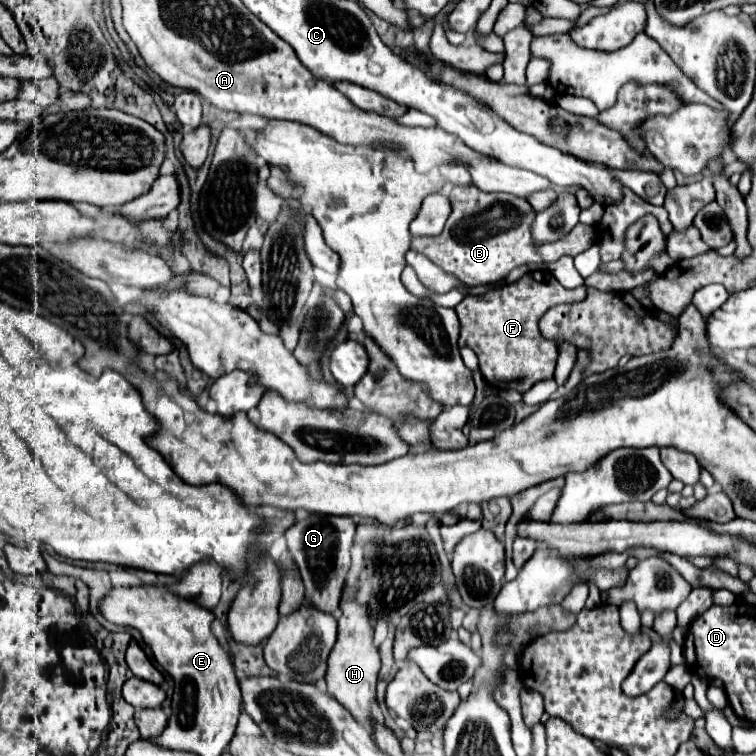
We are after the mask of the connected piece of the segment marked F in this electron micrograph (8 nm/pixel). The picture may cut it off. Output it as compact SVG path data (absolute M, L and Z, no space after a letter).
M530 271L516 283L504 285L502 289L492 289L484 295L474 295L474 297L464 297L454 309L460 319L460 347L470 347L480 363L480 371L486 379L486 383L494 389L514 389L518 393L526 393L530 387L534 387L538 381L546 381L554 377L554 367L556 367L556 343L552 339L542 337L538 329L540 317L554 305L562 303L578 303L586 297L586 287L576 287L576 289L564 289L556 277L550 271Z

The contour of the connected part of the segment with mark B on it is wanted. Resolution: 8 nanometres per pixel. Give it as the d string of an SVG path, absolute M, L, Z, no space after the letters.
M468 183L454 185L448 199L454 201L454 207L444 231L436 237L416 237L412 249L424 253L432 263L456 275L466 285L498 283L504 281L514 267L554 263L564 255L576 257L594 243L594 227L578 223L560 241L536 245L532 241L532 221L536 211L532 213L532 205L526 199L508 193L486 193Z

